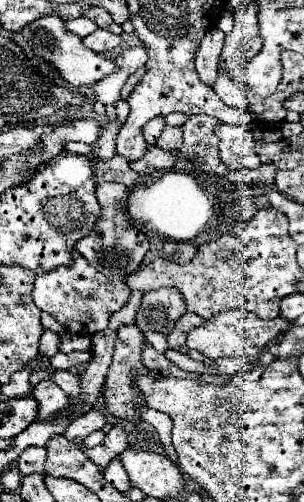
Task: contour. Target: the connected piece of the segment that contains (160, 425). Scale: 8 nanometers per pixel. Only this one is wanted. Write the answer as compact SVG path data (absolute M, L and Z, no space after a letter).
M142 407L142 413L140 413L140 415L142 415L144 421L148 421L148 423L156 429L160 441L162 441L164 447L166 447L166 455L168 455L174 463L178 463L178 455L176 455L176 451L174 451L174 447L172 447L172 439L170 439L172 419L170 419L166 413L154 411L154 409L150 409L150 407Z

